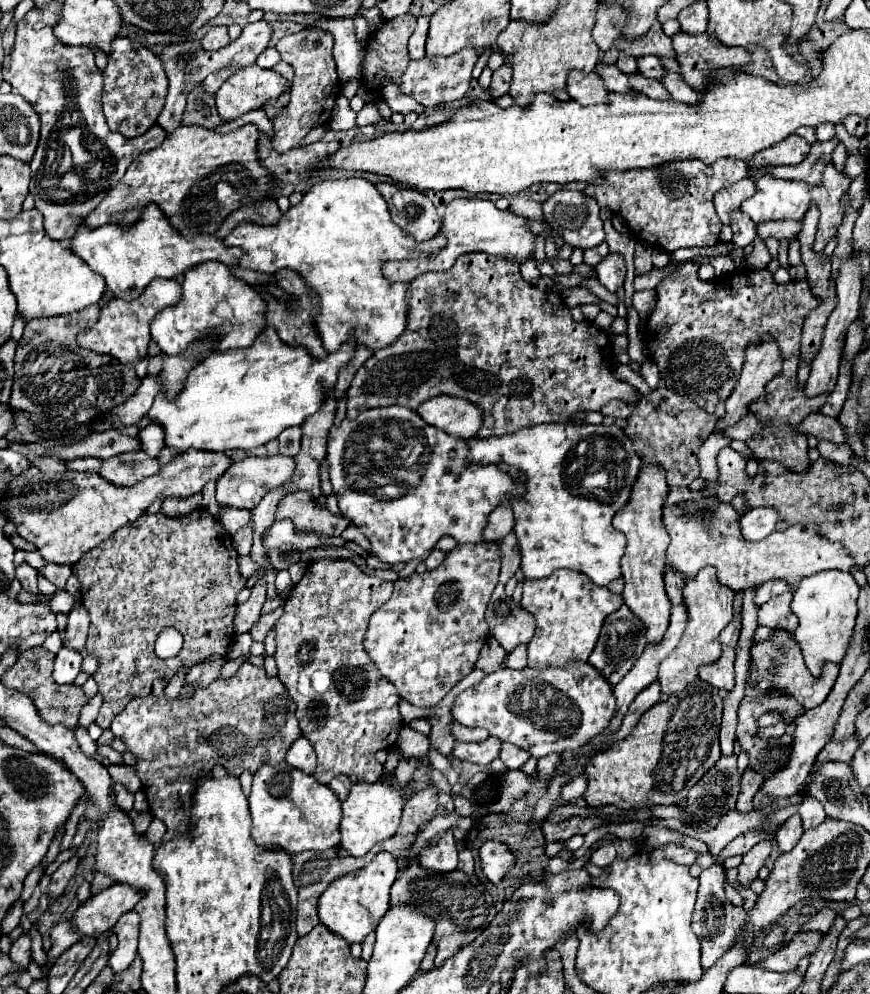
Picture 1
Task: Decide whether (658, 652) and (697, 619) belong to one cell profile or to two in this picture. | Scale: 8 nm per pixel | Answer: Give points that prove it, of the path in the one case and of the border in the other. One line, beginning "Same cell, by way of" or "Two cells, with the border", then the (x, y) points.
Two cells, with the border (657, 681), (660, 662), (665, 660), (676, 649), (686, 629), (687, 608), (683, 603)

